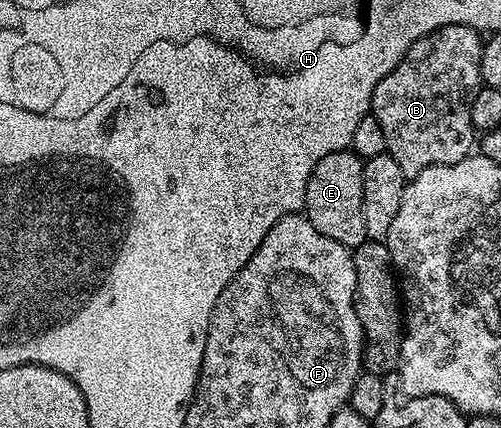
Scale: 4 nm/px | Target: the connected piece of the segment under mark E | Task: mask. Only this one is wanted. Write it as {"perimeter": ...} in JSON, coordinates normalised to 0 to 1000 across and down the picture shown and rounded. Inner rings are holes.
{"perimeter":[[[697,346],[655,355],[655,364],[647,364],[631,393],[623,393],[623,411],[615,411],[607,505],[623,533],[631,533],[631,542],[647,542],[655,561],[671,561],[695,579],[735,563],[723,474],[723,381],[725,371]]]}

